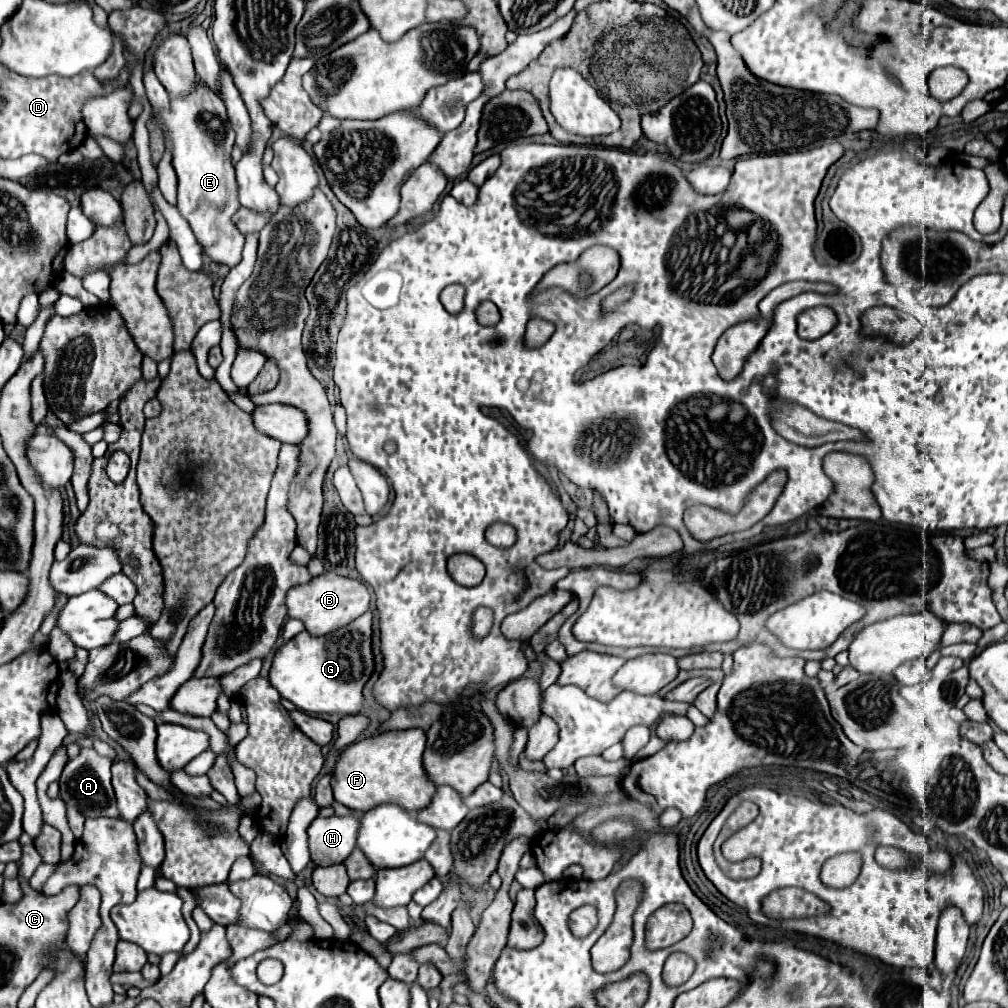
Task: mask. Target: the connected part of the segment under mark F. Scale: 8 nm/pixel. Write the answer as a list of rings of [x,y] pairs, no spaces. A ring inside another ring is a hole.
[[[420,728],[412,730],[392,730],[374,734],[356,744],[350,744],[338,758],[332,778],[332,790],[336,802],[346,808],[364,814],[378,804],[392,802],[408,812],[418,812],[426,808],[434,794],[436,786],[426,774],[422,754],[426,748],[426,732]]]

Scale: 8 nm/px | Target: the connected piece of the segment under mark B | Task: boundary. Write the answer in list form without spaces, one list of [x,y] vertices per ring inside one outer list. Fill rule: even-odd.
[[[324,572],[316,576],[314,582],[294,586],[286,596],[286,604],[290,618],[302,620],[312,636],[324,636],[362,616],[370,606],[370,592],[358,580],[336,576],[334,572]]]

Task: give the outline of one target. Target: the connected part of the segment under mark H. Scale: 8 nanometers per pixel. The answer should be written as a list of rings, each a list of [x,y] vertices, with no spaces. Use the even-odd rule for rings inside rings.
[[[354,814],[330,816],[330,818],[318,816],[308,828],[312,862],[318,866],[344,862],[356,848],[358,830],[360,830],[360,818]]]

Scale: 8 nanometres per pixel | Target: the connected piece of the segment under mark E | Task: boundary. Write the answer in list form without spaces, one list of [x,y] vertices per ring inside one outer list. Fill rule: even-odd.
[[[196,82],[196,88],[194,88],[192,94],[180,96],[180,98],[170,98],[170,108],[168,110],[150,108],[150,114],[152,114],[152,120],[156,122],[156,126],[162,130],[166,146],[172,152],[172,166],[174,166],[176,176],[178,176],[178,210],[180,210],[180,214],[188,220],[196,240],[200,242],[204,252],[214,262],[226,264],[230,268],[236,266],[242,258],[244,236],[236,230],[236,226],[230,220],[232,214],[240,208],[240,202],[238,202],[238,184],[236,184],[236,178],[234,178],[234,166],[230,162],[230,152],[232,152],[232,146],[234,146],[234,130],[230,130],[230,120],[228,120],[224,102],[218,100],[218,96],[214,92],[210,92],[206,86]],[[206,114],[220,118],[222,128],[224,128],[222,130],[224,134],[222,140],[218,140],[216,132],[212,132],[208,128],[208,124],[204,122]]]

